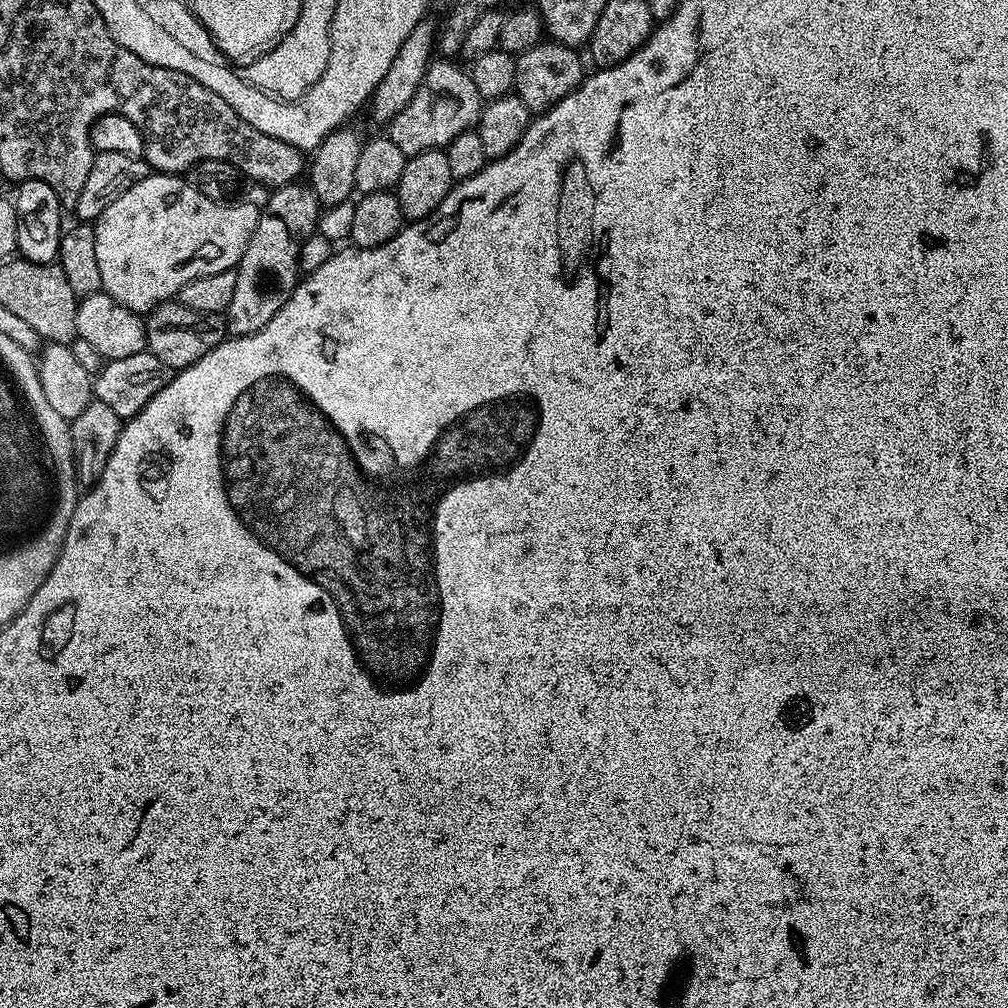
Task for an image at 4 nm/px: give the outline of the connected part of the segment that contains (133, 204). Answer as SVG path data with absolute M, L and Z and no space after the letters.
M149 174L146 178L142 178L137 184L130 186L130 190L122 194L122 198L114 198L114 202L110 202L110 206L106 206L106 210L102 210L102 214L94 221L94 250L98 257L98 270L102 274L102 291L110 294L114 302L122 302L122 306L126 306L131 312L147 314L159 304L168 304L171 296L172 299L179 297L182 286L186 286L186 282L194 282L194 278L206 278L206 274L218 274L222 270L235 268L258 226L261 214L261 209L257 205L255 208L252 204L236 203L240 202L206 198L206 194L202 194L196 187L188 183L187 179L176 174Z

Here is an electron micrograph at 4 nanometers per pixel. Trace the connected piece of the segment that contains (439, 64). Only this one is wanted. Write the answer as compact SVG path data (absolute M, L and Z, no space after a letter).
M436 58L429 64L414 98L406 102L394 119L387 121L386 135L402 150L405 158L423 152L443 150L458 134L473 131L480 123L482 98L474 86L471 71L456 65L452 58Z

